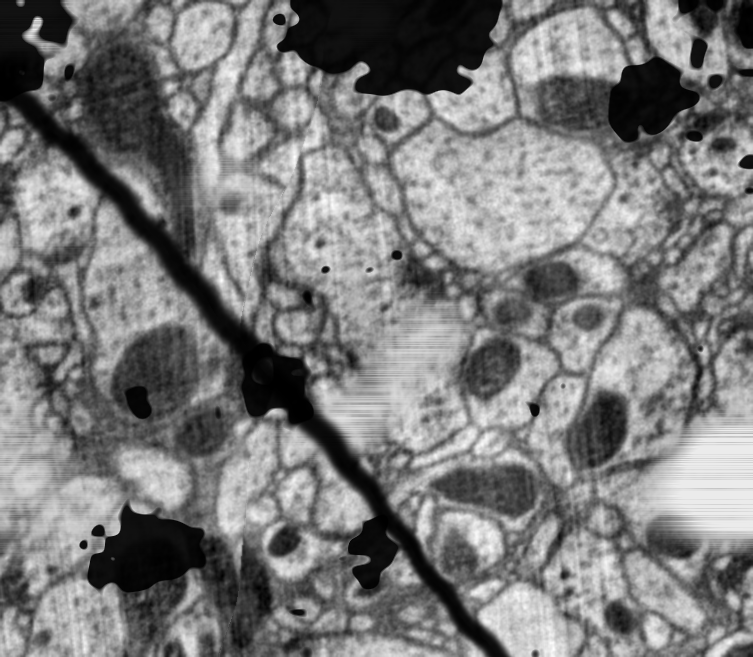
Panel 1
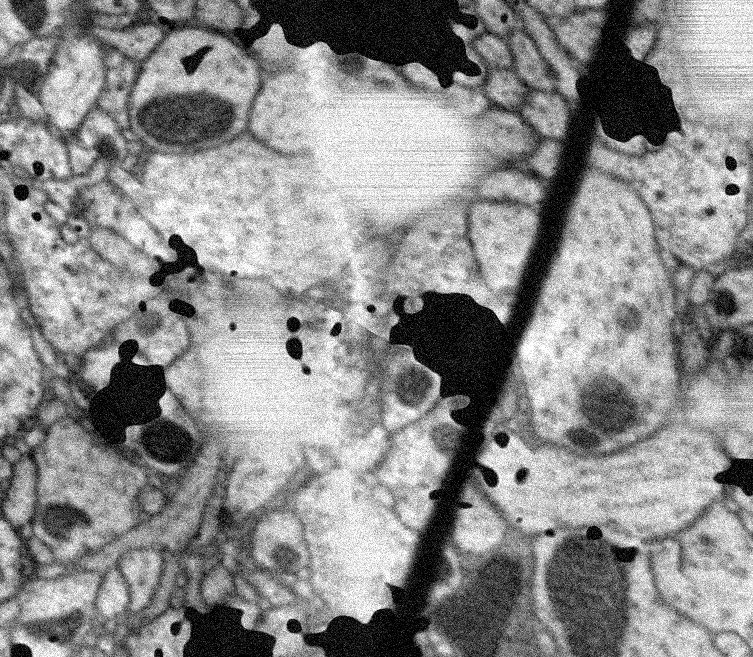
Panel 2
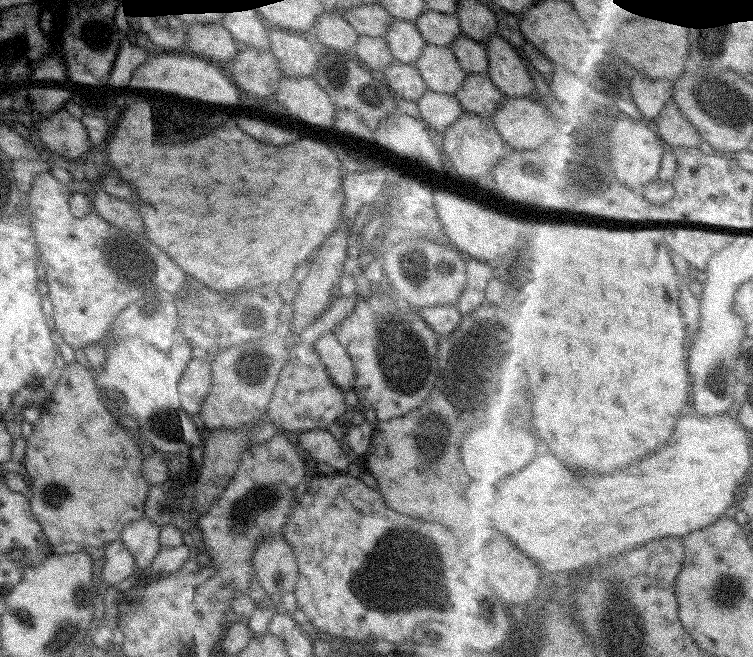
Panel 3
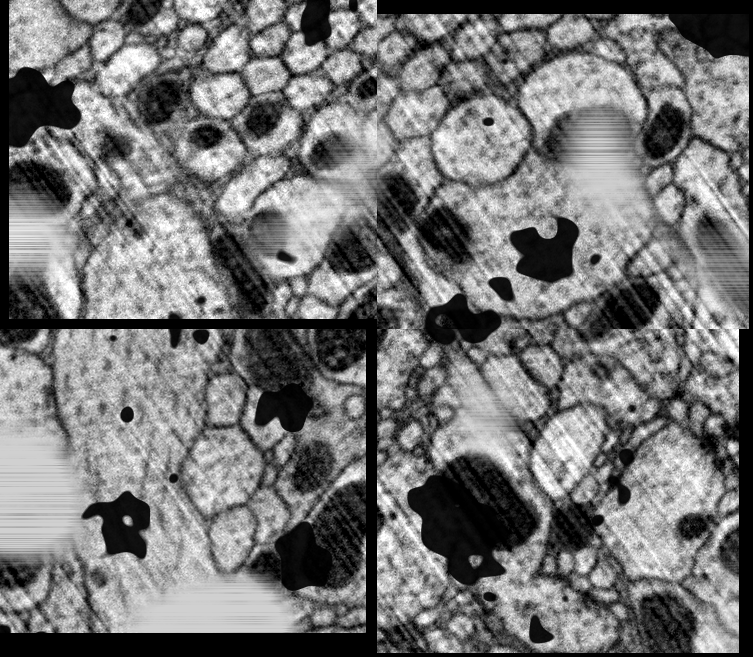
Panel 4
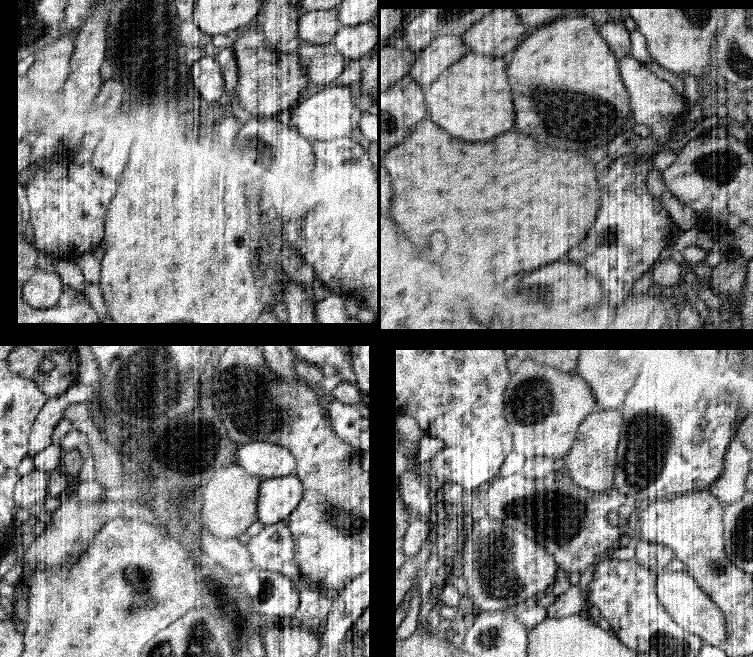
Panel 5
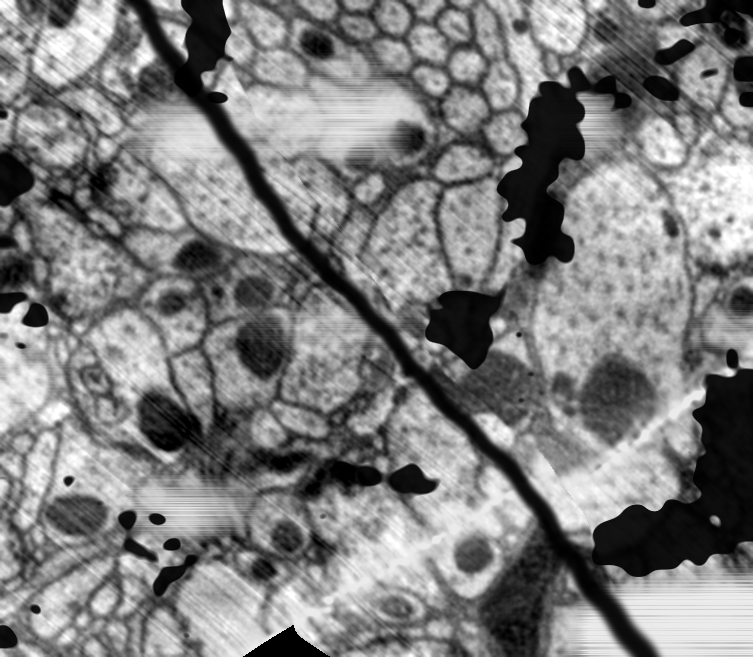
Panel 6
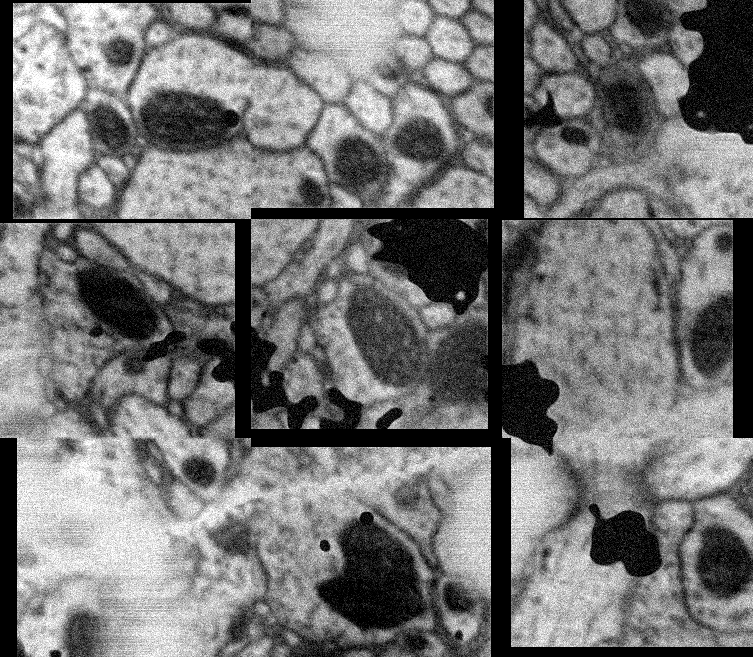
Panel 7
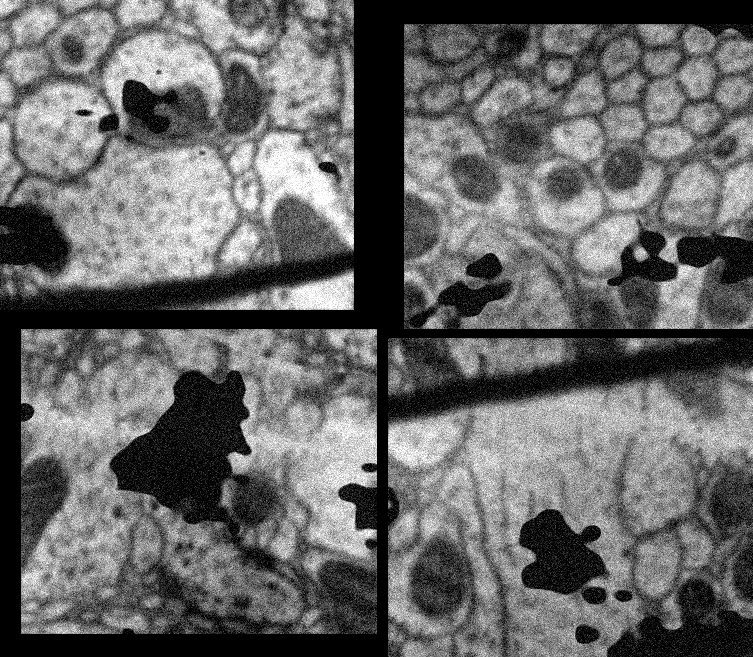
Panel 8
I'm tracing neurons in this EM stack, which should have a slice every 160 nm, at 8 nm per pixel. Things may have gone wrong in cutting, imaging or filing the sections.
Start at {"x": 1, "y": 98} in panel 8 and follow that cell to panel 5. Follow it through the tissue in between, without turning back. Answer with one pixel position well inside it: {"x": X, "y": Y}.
{"x": 501, "y": 31}

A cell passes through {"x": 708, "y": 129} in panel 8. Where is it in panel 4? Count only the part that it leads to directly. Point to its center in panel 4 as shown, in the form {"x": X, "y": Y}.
{"x": 346, "y": 64}

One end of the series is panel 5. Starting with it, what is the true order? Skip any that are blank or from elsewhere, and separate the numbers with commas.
5, 1, 6, 2, 3, 7, 4, 8

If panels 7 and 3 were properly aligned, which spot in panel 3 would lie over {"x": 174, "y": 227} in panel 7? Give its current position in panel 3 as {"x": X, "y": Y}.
{"x": 188, "y": 218}

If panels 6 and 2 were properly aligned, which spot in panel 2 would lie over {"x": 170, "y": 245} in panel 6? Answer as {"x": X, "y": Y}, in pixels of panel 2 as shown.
{"x": 147, "y": 261}

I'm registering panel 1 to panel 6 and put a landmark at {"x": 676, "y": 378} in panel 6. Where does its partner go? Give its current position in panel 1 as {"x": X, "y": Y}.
{"x": 94, "y": 367}

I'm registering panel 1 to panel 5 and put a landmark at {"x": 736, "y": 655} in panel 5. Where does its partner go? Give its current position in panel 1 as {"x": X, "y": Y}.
{"x": 693, "y": 628}

